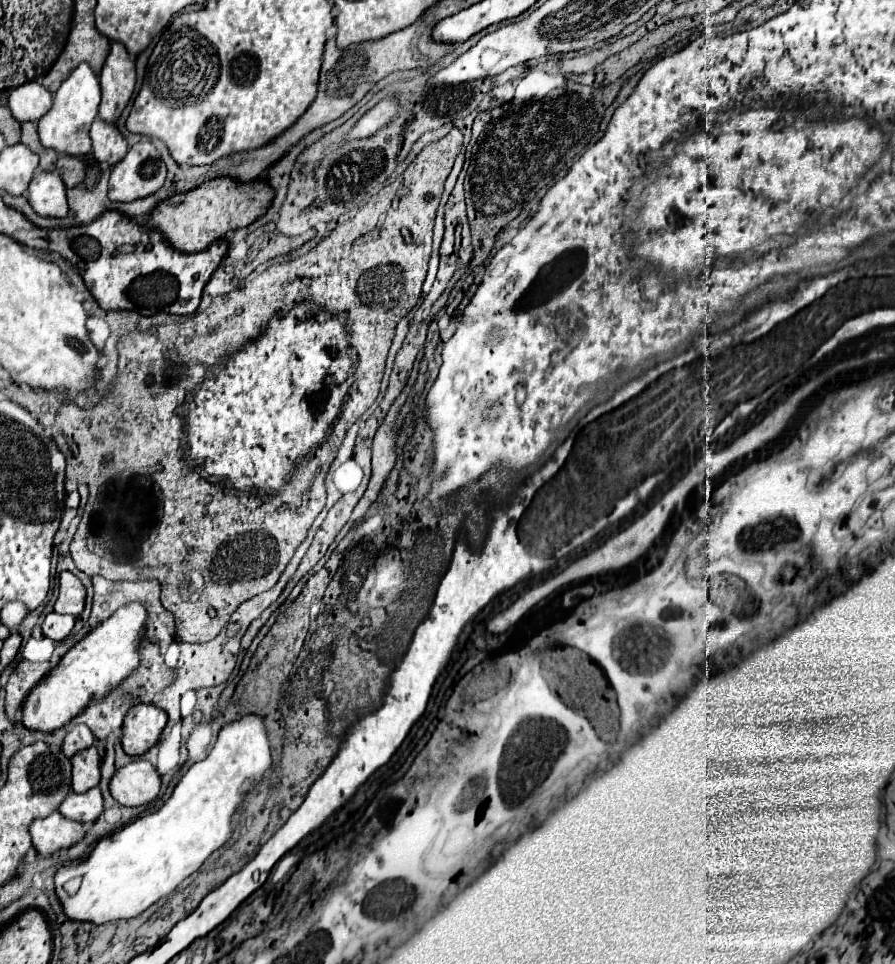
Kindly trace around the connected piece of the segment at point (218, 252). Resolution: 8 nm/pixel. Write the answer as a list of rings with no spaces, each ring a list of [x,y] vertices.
[[[105,212],[95,222],[67,230],[67,236],[91,236],[99,242],[101,254],[97,260],[85,262],[81,276],[85,286],[105,310],[135,310],[143,316],[157,312],[193,314],[201,302],[201,292],[225,258],[229,242],[217,240],[203,252],[187,254],[175,250],[159,230],[137,224],[119,212]]]

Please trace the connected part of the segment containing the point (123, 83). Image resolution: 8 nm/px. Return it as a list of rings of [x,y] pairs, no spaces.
[[[121,42],[111,44],[111,52],[105,60],[99,82],[103,92],[99,116],[105,122],[115,122],[135,90],[135,62],[129,58]]]

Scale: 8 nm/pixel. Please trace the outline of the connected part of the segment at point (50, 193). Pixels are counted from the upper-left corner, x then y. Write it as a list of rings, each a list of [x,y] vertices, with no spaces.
[[[37,172],[29,184],[27,194],[29,204],[39,216],[65,218],[69,212],[65,184],[57,172]]]

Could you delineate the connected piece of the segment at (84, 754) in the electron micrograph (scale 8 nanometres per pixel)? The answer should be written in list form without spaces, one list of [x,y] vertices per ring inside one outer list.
[[[95,746],[81,750],[71,758],[73,764],[73,780],[71,788],[73,792],[87,792],[89,788],[95,788],[101,778],[101,758]]]

